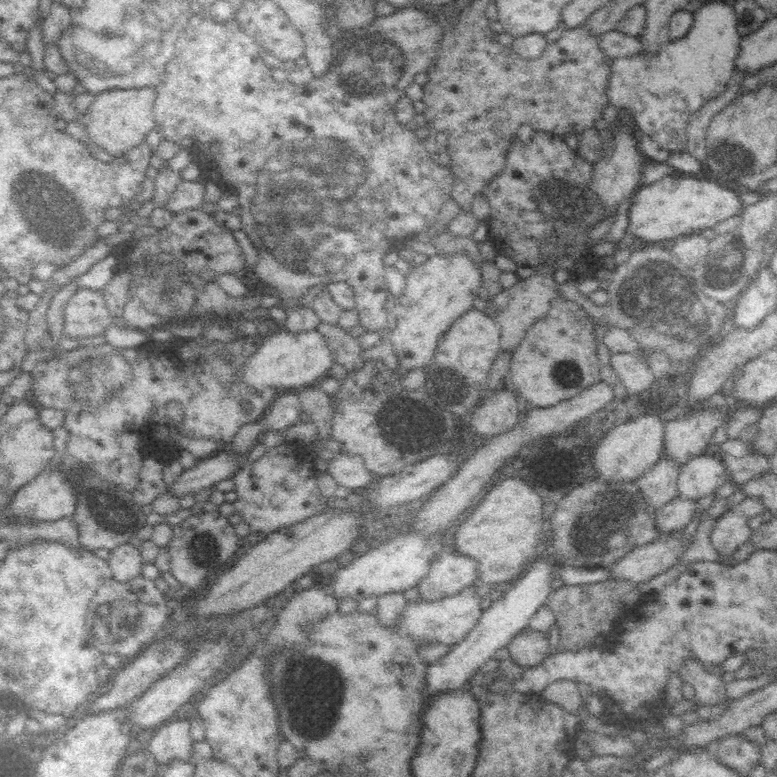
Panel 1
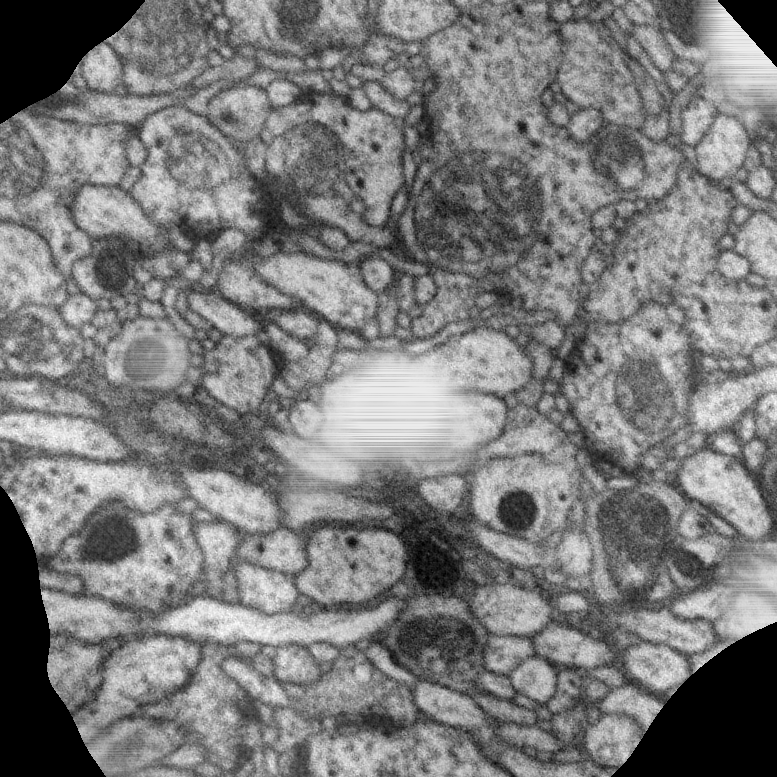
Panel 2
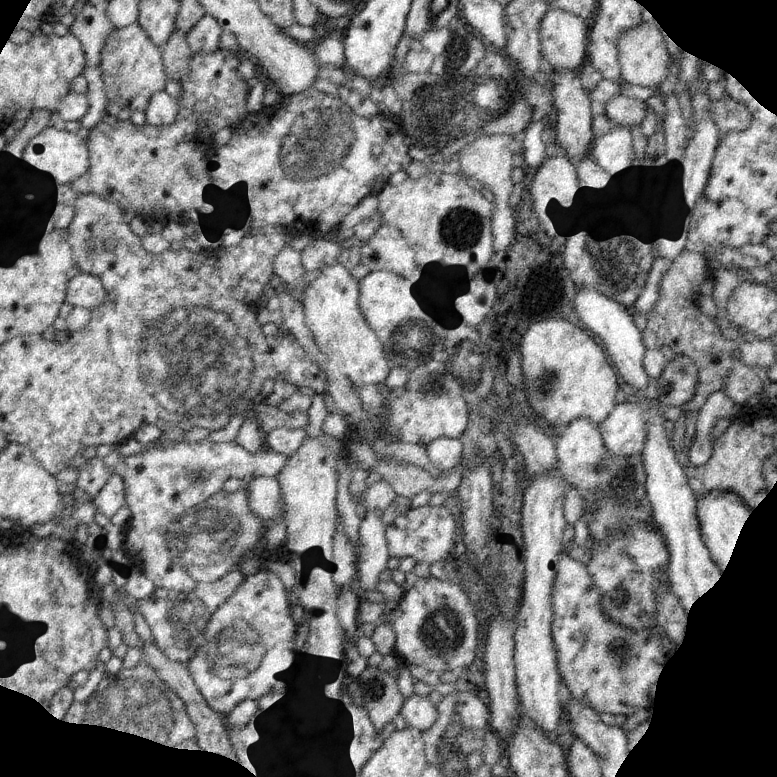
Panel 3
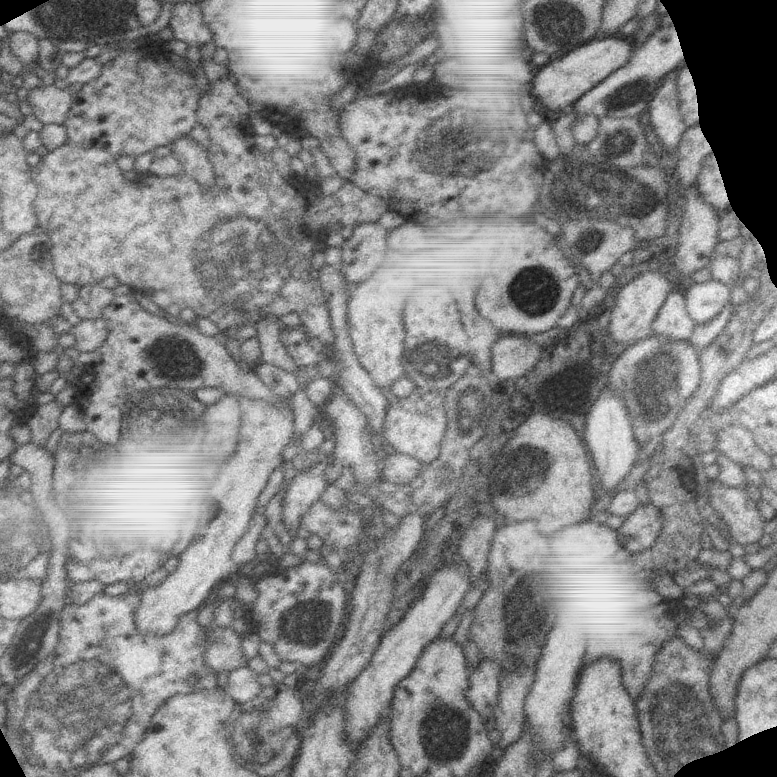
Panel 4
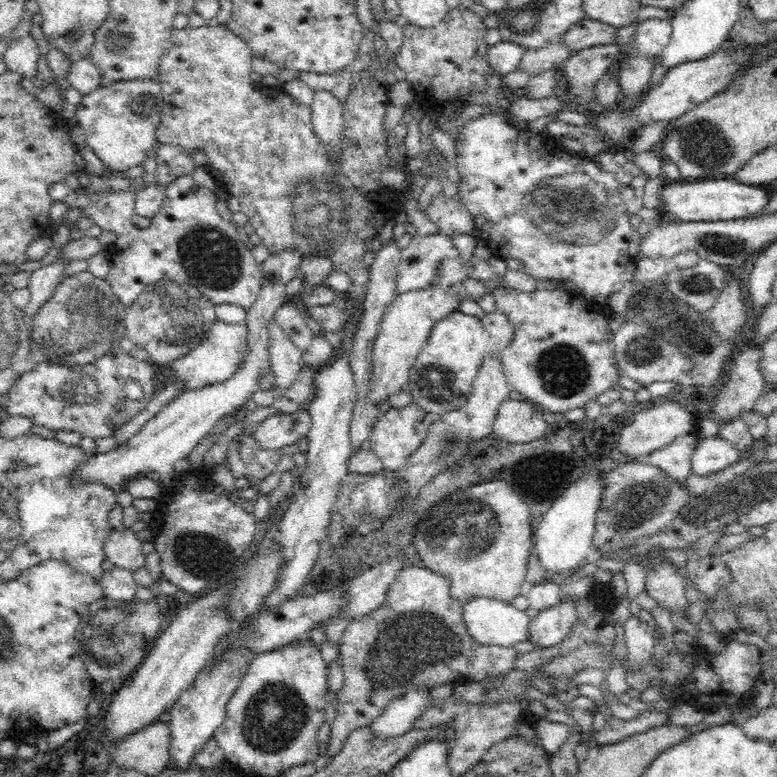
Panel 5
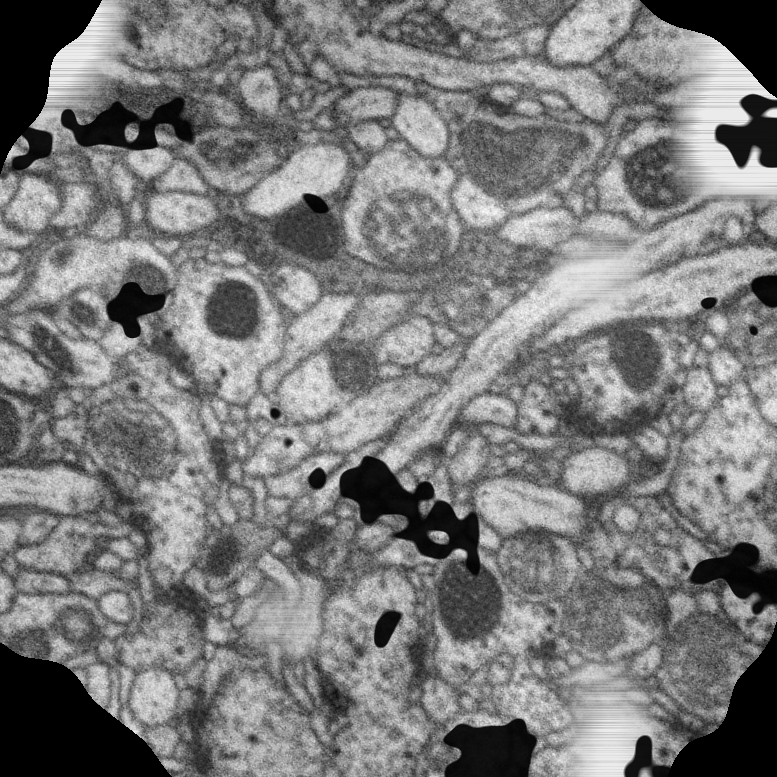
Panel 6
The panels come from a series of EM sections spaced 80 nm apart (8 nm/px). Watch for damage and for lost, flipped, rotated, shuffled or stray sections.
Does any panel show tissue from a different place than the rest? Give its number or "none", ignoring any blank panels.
none

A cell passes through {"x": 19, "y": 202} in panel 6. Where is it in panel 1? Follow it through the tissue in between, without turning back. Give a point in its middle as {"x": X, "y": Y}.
{"x": 768, "y": 379}

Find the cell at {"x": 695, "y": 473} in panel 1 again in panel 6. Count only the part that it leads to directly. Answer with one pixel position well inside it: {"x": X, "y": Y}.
{"x": 147, "y": 161}

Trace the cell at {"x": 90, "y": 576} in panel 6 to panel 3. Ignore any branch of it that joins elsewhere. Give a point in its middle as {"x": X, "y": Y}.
{"x": 176, "y": 58}

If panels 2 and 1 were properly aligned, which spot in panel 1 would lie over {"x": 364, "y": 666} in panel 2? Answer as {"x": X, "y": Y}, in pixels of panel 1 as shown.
{"x": 580, "y": 591}

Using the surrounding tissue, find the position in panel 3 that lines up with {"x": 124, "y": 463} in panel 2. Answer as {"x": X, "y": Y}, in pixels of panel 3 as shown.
{"x": 545, "y": 615}

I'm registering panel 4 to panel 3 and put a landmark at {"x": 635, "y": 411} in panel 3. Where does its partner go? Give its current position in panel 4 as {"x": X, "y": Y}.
{"x": 586, "y": 538}

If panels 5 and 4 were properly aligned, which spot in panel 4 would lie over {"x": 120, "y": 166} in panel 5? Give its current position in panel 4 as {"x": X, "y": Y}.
{"x": 47, "y": 320}

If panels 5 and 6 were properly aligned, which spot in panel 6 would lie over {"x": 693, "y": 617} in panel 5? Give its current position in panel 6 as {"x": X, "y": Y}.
{"x": 256, "y": 32}

